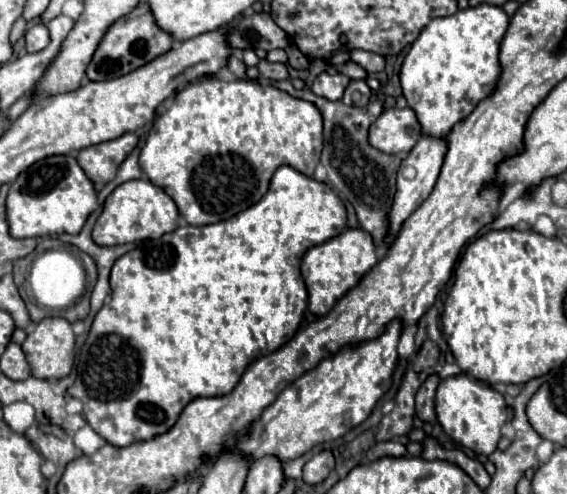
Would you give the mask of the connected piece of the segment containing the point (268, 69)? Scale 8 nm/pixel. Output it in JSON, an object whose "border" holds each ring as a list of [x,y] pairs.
{"border":[[[265,59],[259,61],[259,71],[265,79],[273,79],[273,81],[283,81],[283,79],[289,79],[289,73],[287,73],[287,65],[283,63],[269,63]]]}

